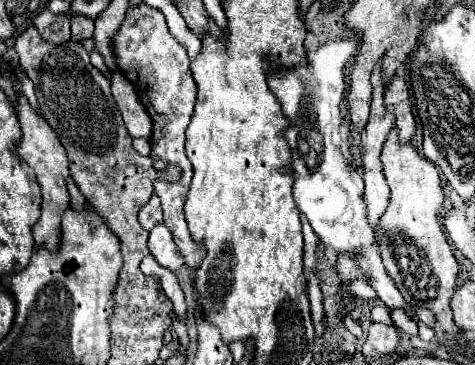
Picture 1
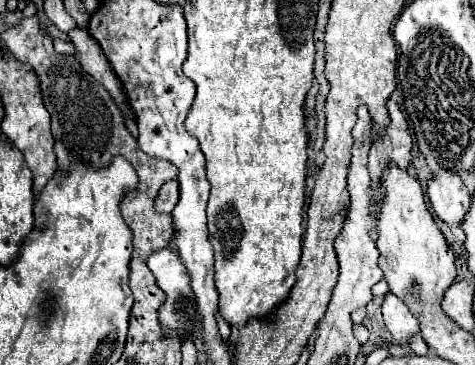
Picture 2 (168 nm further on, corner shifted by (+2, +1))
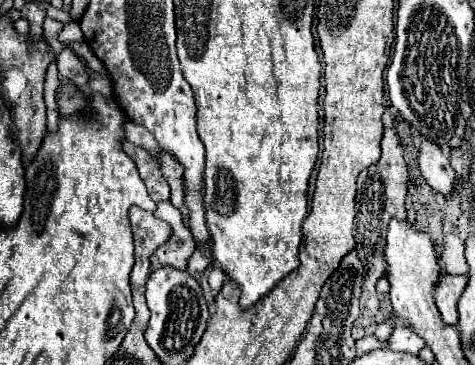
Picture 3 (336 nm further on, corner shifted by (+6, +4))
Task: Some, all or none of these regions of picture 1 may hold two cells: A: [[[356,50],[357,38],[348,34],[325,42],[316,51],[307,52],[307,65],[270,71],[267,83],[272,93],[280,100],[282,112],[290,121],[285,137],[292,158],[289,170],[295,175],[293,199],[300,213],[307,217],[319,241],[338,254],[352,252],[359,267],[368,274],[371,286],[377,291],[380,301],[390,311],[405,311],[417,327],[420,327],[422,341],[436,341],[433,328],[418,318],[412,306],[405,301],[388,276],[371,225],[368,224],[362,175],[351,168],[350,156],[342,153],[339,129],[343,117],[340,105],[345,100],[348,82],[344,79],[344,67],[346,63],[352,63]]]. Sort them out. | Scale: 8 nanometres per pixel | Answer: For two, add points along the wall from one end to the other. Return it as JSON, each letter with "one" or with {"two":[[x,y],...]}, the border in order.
{"A":"one"}

